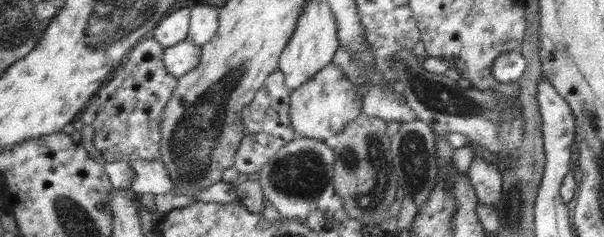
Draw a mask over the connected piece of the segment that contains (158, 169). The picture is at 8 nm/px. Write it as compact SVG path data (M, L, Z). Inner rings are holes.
M160 159L133 160L129 164L136 173L131 182L131 189L138 196L142 193L152 193L155 196L176 190L176 184Z

